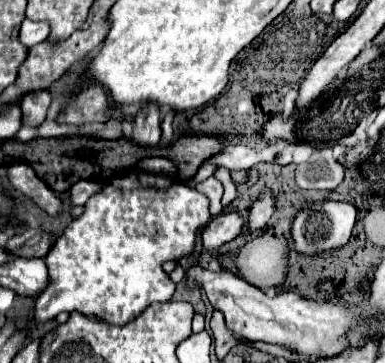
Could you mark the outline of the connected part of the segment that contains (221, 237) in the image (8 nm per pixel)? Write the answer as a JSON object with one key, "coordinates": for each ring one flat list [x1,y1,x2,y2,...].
{"coordinates":[[229,212,229,214,215,216,201,232,203,248,207,250,219,248,221,244,233,240,241,230,243,230,243,218,239,214]]}

